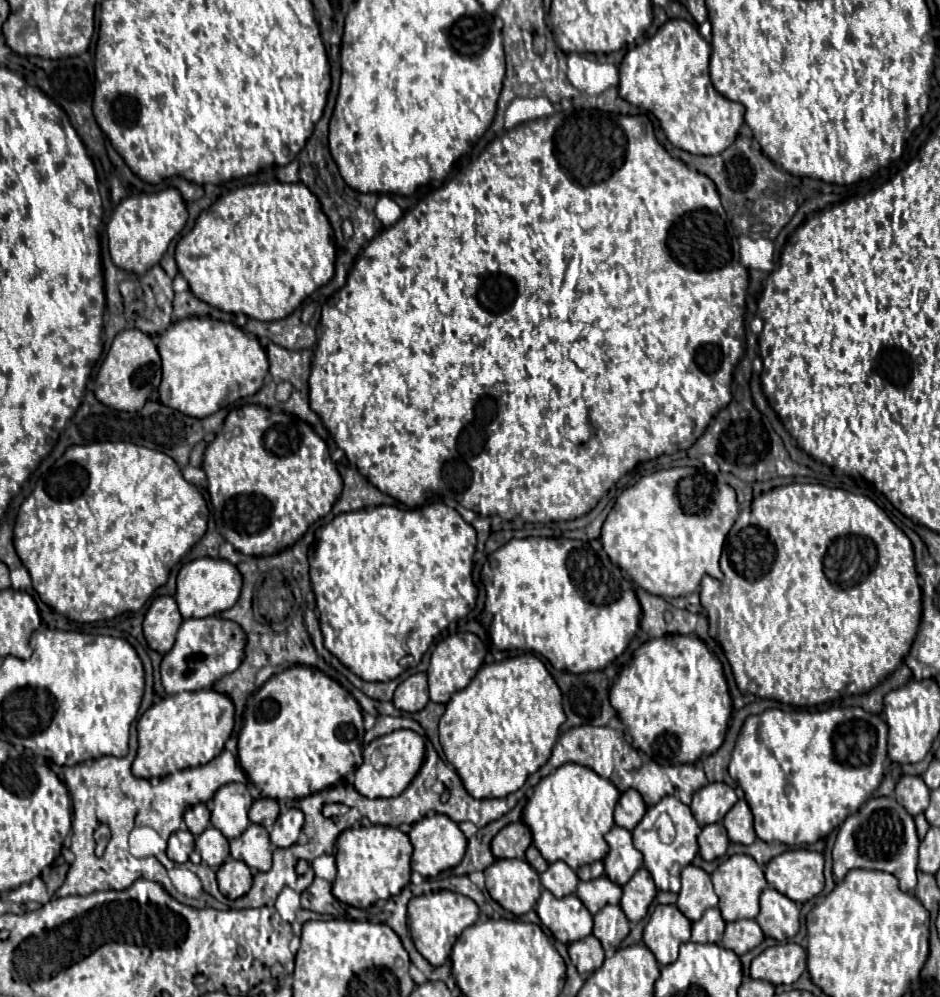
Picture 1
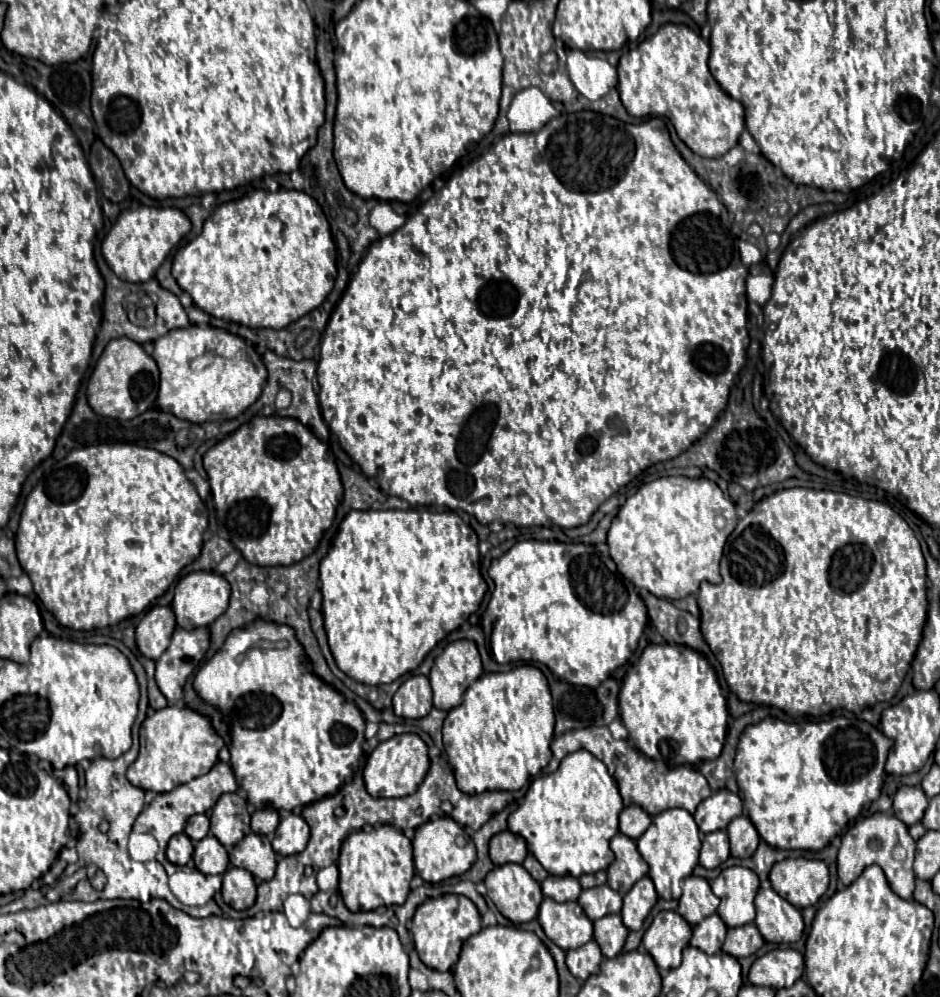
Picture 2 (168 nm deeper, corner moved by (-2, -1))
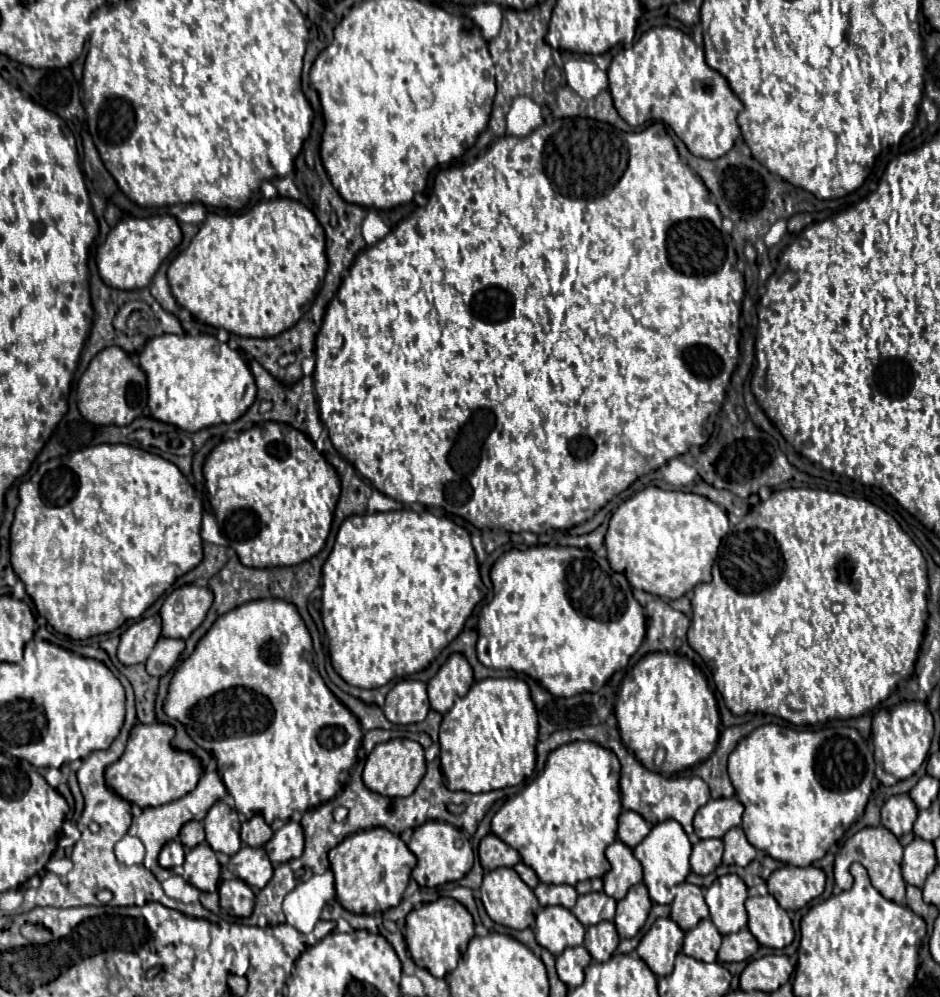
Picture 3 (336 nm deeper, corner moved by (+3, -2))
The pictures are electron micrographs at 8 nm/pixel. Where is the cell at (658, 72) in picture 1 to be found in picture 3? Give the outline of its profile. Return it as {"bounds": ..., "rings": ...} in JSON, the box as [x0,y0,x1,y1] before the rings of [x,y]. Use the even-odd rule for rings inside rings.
{"bounds":[608,26,744,160],"rings":[[[658,26],[644,32],[632,48],[614,56],[608,78],[614,106],[630,126],[664,122],[694,156],[716,160],[740,136],[738,114],[744,106],[728,88],[728,82],[708,68],[704,50],[678,28]]]}

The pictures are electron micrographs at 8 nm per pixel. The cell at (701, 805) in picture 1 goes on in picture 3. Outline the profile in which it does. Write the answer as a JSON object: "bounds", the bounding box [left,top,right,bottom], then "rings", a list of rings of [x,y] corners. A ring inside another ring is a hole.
{"bounds":[694,796,744,838],"rings":[[[736,796],[708,800],[694,816],[694,832],[698,838],[722,838],[730,828],[740,826],[744,806]]]}

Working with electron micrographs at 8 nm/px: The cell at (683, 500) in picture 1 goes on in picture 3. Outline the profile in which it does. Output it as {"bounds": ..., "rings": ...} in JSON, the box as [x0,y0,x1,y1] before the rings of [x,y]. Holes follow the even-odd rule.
{"bounds":[604,486,730,600],"rings":[[[648,486],[618,506],[618,510],[610,518],[604,544],[608,550],[608,562],[612,570],[622,572],[628,578],[632,588],[644,590],[660,598],[674,600],[690,592],[696,584],[712,580],[710,570],[716,560],[718,546],[726,536],[728,528],[730,528],[728,514],[706,496],[694,492],[680,492],[680,490],[672,492],[672,490]]]}

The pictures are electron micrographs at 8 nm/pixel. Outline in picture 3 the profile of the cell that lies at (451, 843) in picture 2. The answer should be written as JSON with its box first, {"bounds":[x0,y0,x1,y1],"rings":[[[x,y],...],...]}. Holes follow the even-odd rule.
{"bounds":[410,822,474,886],"rings":[[[426,822],[422,826],[418,826],[412,834],[410,846],[412,854],[416,856],[416,866],[412,870],[412,878],[420,884],[420,886],[440,886],[440,884],[448,884],[448,882],[456,882],[460,880],[464,874],[470,872],[472,862],[474,862],[474,852],[470,842],[464,838],[464,834],[446,822]]]}

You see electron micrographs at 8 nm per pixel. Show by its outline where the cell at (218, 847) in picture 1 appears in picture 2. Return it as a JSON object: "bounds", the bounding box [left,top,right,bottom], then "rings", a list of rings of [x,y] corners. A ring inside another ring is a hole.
{"bounds":[193,835,229,875],"rings":[[[207,835],[205,839],[195,843],[193,861],[195,867],[205,875],[221,875],[229,867],[229,857],[225,847],[213,835]]]}

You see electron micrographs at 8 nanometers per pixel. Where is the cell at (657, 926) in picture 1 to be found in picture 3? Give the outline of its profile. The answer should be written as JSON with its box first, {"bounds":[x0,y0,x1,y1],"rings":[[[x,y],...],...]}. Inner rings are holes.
{"bounds":[636,918,684,976],"rings":[[[658,918],[642,936],[636,952],[656,976],[668,976],[674,968],[674,956],[682,950],[684,932],[672,918]]]}

